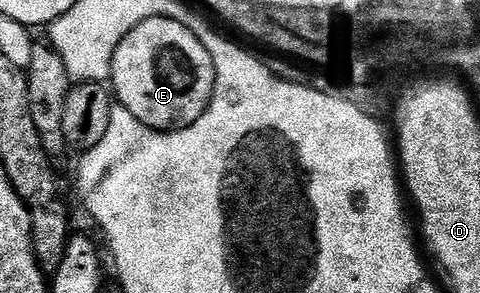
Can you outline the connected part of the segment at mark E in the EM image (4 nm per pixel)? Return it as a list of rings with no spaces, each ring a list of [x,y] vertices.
[[[148,17],[120,41],[110,66],[109,82],[117,102],[136,121],[154,131],[179,131],[195,123],[210,106],[214,62],[192,28],[168,17]]]

